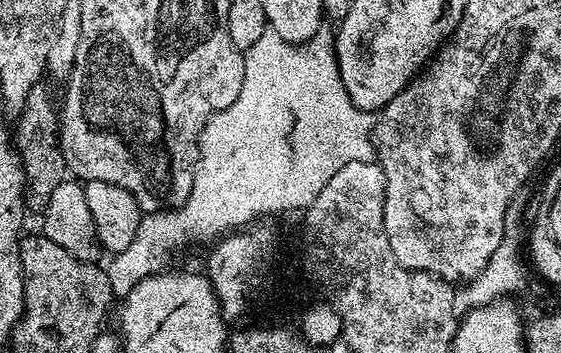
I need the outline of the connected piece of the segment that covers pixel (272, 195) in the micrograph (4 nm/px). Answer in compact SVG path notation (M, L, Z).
M267 32L264 36L260 36L260 40L256 40L256 44L252 44L252 48L248 48L244 52L244 84L240 84L240 96L236 96L236 100L232 100L232 104L228 108L224 108L219 114L213 114L208 120L208 124L202 129L202 135L198 141L198 171L194 177L192 192L188 196L188 200L183 206L177 208L147 213L138 226L136 240L132 240L132 244L128 244L128 248L124 248L124 252L115 254L109 259L109 273L114 276L119 274L122 278L131 278L130 282L135 284L142 278L152 277L154 274L161 274L162 271L165 271L170 253L180 249L189 238L206 238L209 234L216 234L220 230L226 232L231 228L242 228L261 219L263 217L261 214L278 214L281 210L305 211L306 207L312 204L312 200L316 200L316 196L320 196L320 188L324 188L324 184L328 184L328 180L332 180L332 176L336 176L336 172L340 172L340 168L344 168L344 164L369 162L375 157L375 154L371 115L354 106L344 88L344 80L338 67L338 56L334 53L334 38L331 35L326 35L325 32L319 32L309 42L295 44L285 42L279 34Z

